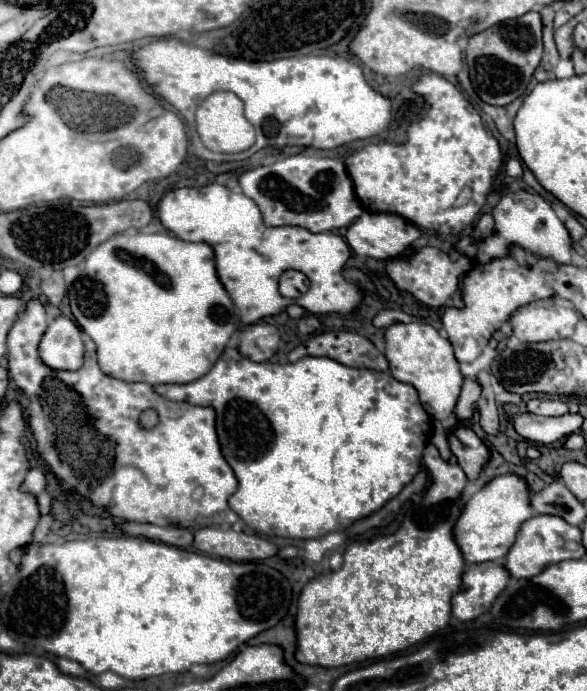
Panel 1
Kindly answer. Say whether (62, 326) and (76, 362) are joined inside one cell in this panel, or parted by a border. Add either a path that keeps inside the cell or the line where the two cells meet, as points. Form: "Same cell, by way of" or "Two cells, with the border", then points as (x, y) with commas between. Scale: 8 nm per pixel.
Same cell, by way of (77, 340)

